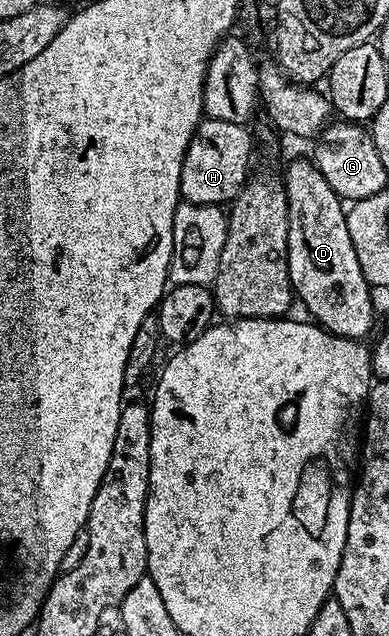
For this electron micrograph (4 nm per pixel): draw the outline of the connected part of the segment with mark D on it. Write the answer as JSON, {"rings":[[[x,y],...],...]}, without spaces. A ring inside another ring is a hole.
{"rings":[[[311,158],[296,159],[286,167],[283,168],[282,178],[284,192],[288,198],[288,268],[295,298],[299,302],[301,299],[305,309],[313,315],[309,316],[332,335],[363,340],[368,337],[364,335],[373,334],[373,292],[364,279],[362,265],[358,265],[358,253],[354,253],[354,241],[348,228],[345,204],[334,193],[334,189],[326,185],[326,177],[322,177]]]}

